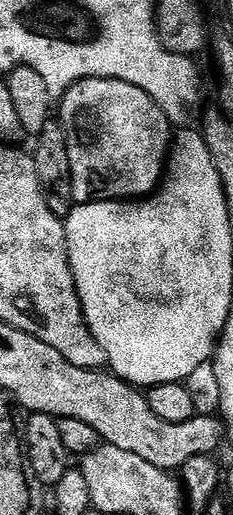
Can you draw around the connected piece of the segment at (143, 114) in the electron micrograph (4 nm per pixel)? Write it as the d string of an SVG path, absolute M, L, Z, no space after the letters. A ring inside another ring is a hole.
M82 79L64 93L57 107L57 119L67 138L71 197L76 204L110 199L135 201L150 196L158 188L173 142L173 124L145 89L137 89L137 85L116 79Z

